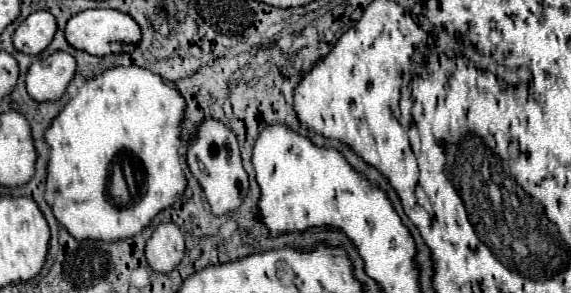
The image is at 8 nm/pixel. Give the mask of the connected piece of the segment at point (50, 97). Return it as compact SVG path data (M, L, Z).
M56 51L42 61L32 61L26 73L26 91L28 95L42 103L42 101L56 101L66 91L70 79L74 77L76 61L70 53Z

